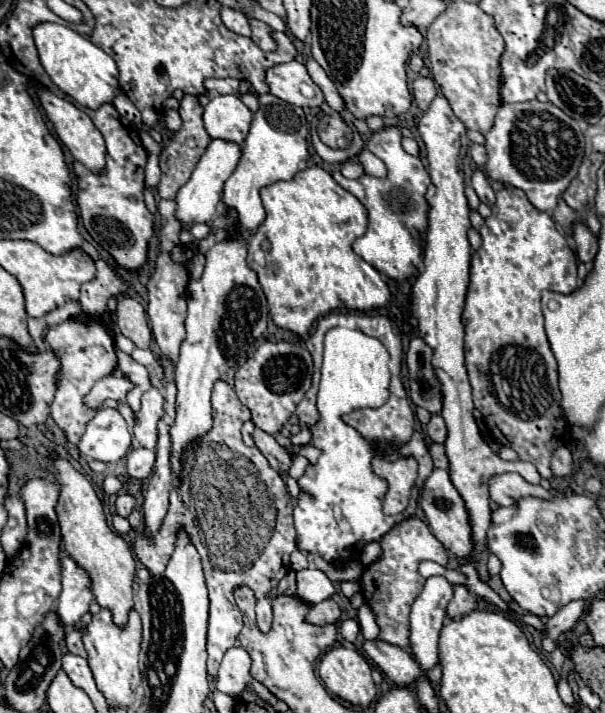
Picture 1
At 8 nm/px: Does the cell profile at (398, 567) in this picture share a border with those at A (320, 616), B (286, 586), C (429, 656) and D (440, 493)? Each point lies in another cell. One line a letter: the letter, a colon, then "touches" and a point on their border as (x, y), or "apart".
A: apart
B: apart
C: touches (409, 615)
D: touches (435, 537)

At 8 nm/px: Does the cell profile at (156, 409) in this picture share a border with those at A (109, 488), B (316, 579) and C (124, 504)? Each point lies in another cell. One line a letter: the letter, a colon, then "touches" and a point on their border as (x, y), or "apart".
A: apart
B: apart
C: apart

